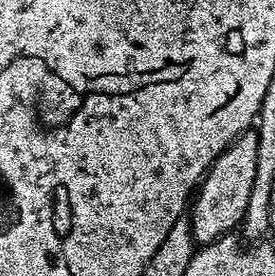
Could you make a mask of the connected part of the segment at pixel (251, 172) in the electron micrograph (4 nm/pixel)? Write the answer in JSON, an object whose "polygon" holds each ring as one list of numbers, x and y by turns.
{"polygon":[[248,130,237,136,211,163,194,193,189,219,196,245,211,244,222,236,234,233,242,225,245,206,249,206,249,194,253,194,253,178,257,178,257,131]]}

